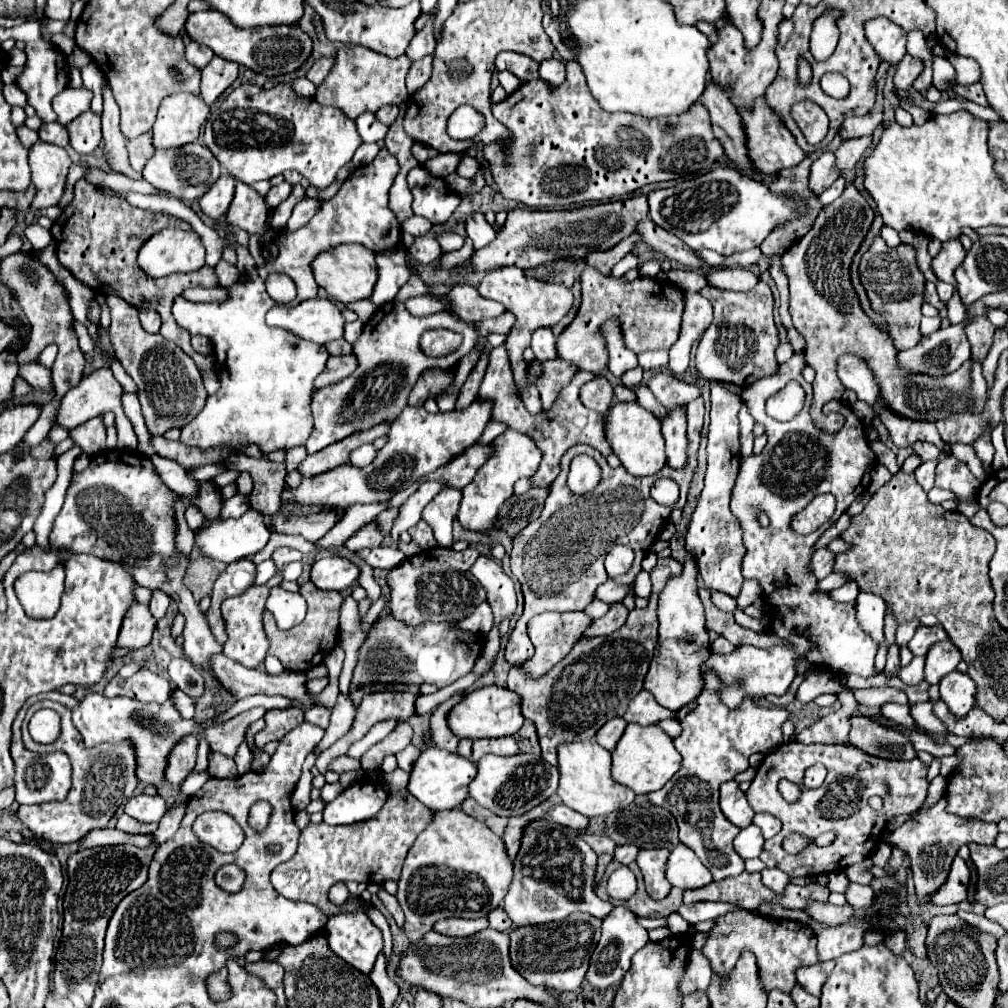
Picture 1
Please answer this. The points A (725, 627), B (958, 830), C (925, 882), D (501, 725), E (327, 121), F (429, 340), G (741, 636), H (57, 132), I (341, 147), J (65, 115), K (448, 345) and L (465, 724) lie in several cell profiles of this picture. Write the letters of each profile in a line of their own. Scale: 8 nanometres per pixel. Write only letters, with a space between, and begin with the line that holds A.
A G
B C
D L
E I
F K
H
J

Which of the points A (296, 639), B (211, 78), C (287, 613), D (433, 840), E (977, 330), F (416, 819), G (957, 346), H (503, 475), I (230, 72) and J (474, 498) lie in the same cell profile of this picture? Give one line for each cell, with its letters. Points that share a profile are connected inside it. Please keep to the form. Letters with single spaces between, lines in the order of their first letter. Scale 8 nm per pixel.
A
B I
C
D
E
F
G
H J

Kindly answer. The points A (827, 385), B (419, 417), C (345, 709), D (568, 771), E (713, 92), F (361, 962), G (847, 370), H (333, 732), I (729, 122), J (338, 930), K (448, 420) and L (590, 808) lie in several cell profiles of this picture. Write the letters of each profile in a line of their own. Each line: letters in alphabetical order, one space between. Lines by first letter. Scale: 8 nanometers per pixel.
A
B K
C H
D L
E I
F J
G

